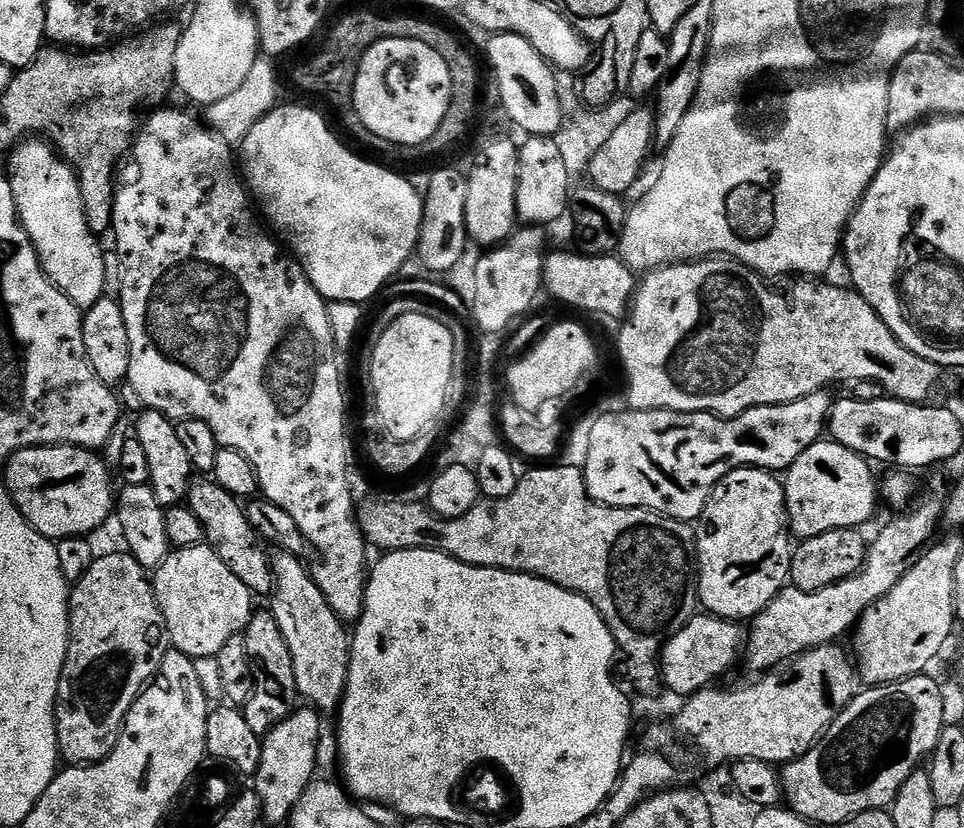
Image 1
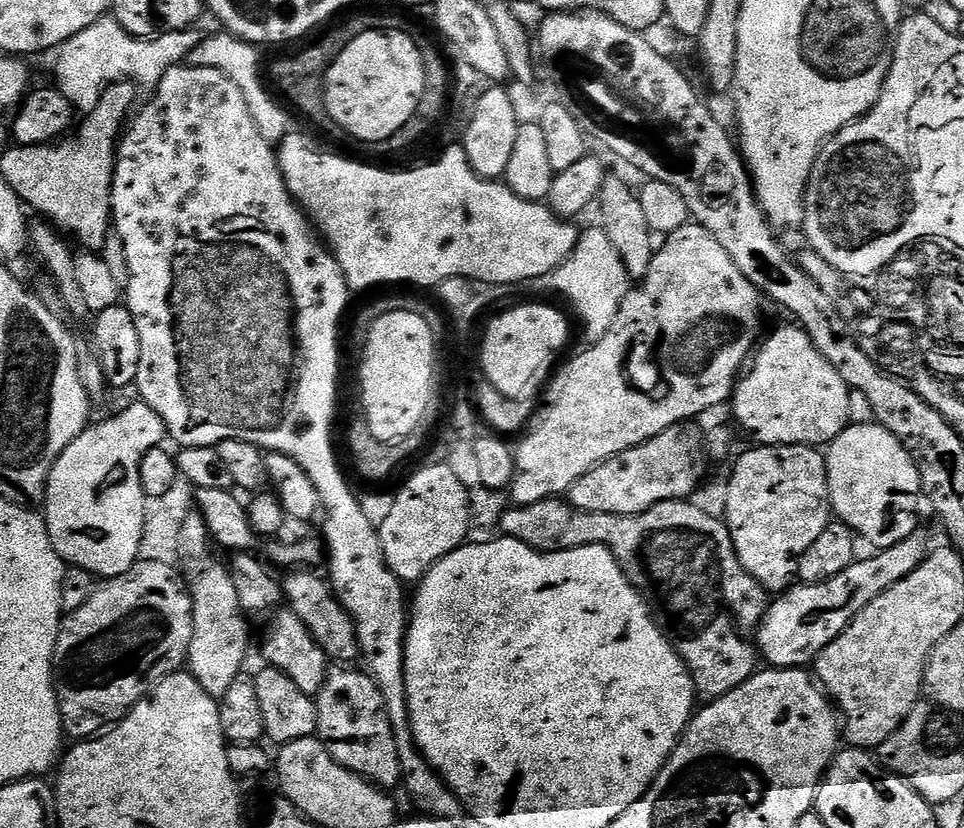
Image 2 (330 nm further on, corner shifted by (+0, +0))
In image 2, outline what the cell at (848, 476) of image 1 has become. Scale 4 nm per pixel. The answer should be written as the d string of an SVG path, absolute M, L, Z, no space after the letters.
M875 422L870 424L848 424L843 432L838 433L835 438L830 441L826 448L826 459L824 461L824 474L828 477L828 490L826 493L827 503L830 508L833 508L837 512L839 523L848 525L852 529L853 533L861 541L869 540L870 543L876 544L877 549L889 548L890 546L897 544L898 542L905 540L906 537L913 535L913 532L917 529L916 526L916 496L921 495L920 490L920 475L918 470L914 466L914 462L910 458L910 454L906 454L906 450L902 446L902 442L898 442L898 438L894 438L894 434L890 434L890 430L886 430L881 424Z

